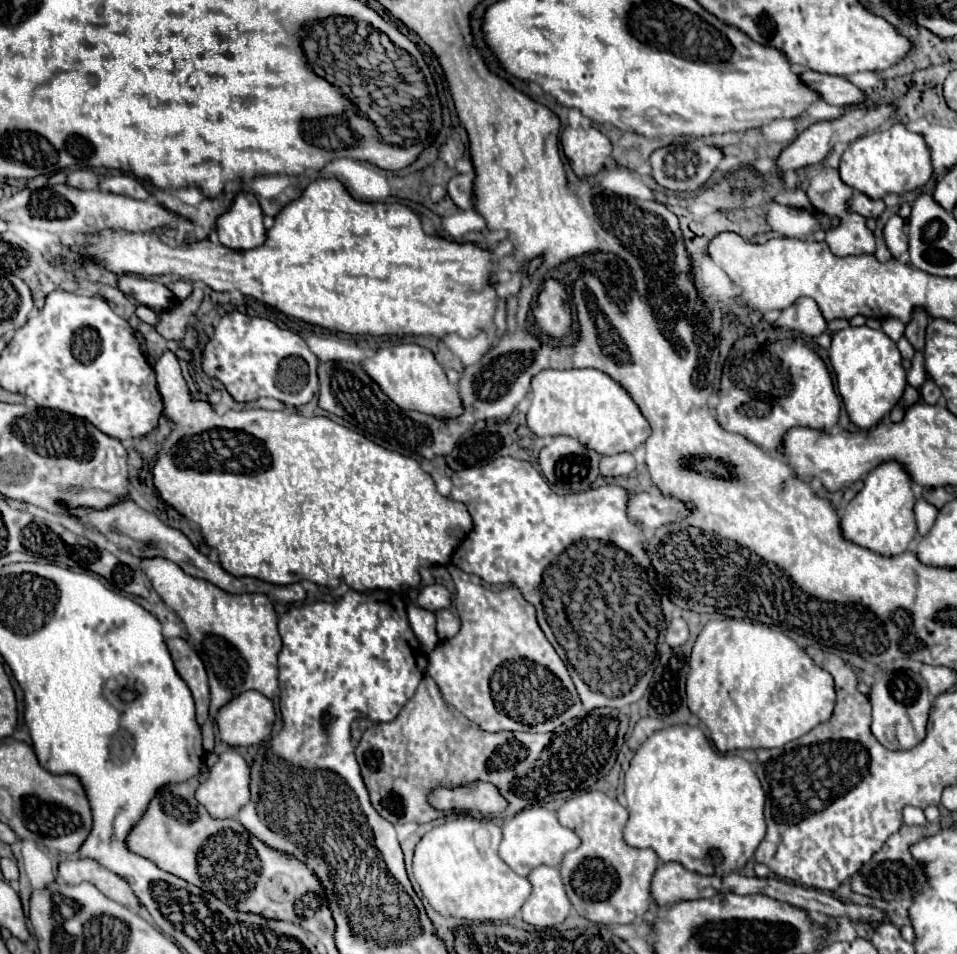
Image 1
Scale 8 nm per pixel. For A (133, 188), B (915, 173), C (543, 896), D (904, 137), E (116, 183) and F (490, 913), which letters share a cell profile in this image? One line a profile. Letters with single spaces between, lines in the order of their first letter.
A E
B D
C
F

